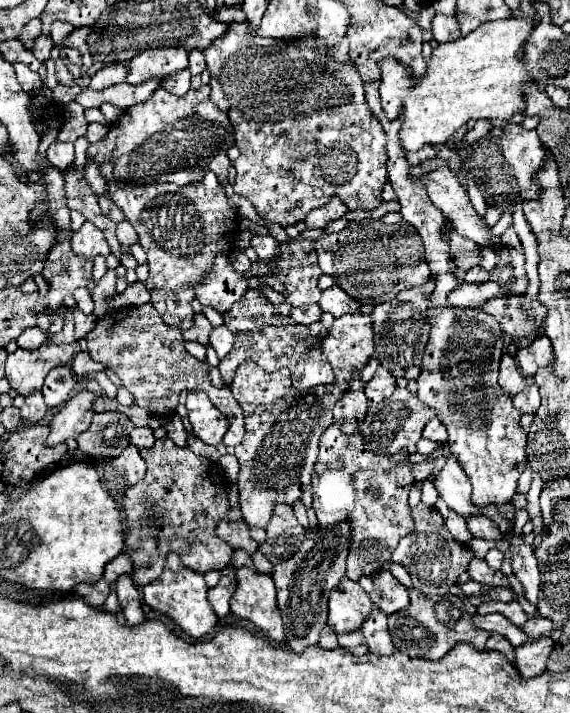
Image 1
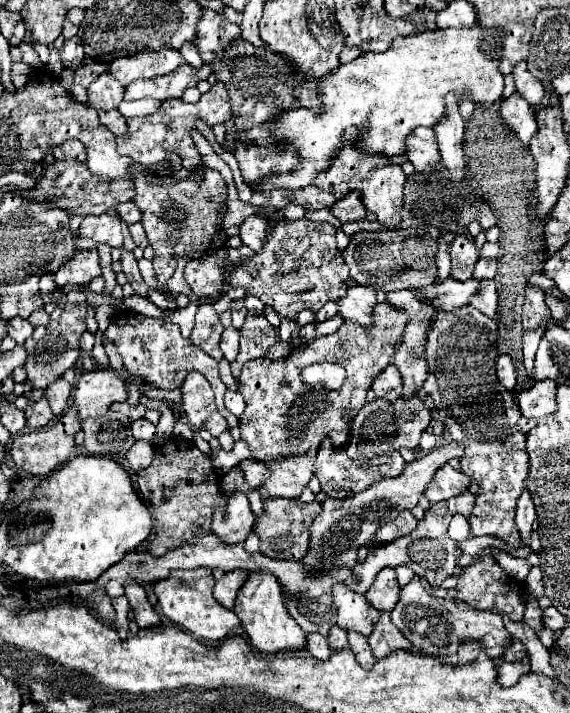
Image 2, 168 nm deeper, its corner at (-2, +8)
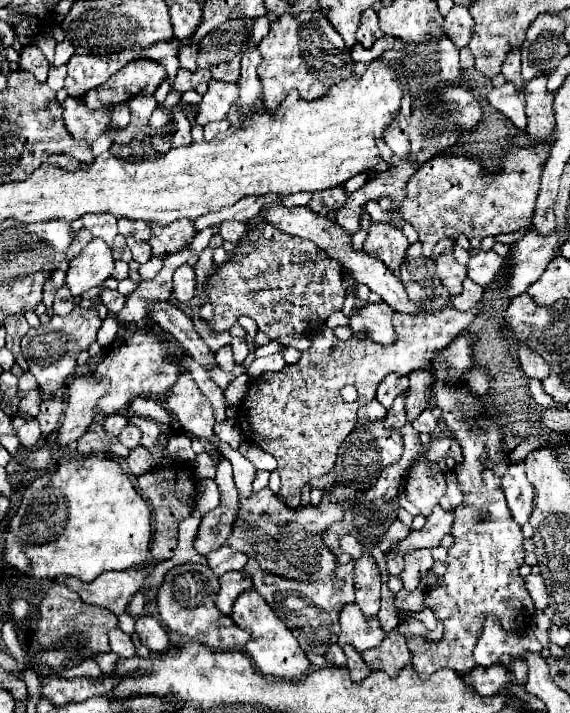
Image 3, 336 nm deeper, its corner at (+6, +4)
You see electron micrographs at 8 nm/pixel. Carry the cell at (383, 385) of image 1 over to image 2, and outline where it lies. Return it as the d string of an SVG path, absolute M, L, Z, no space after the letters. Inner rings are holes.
M391 364L391 368L385 368L373 382L373 392L377 394L377 398L383 398L387 402L395 402L399 400L401 396L401 388L403 388L403 382L401 382L401 374L399 370Z

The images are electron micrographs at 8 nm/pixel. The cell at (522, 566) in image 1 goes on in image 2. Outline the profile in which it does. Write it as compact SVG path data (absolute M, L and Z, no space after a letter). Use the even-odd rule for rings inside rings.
M523 490L523 494L517 500L517 518L515 518L517 528L521 532L521 538L523 538L523 544L529 544L529 540L531 540L533 520L535 520L535 504L531 500L529 490Z

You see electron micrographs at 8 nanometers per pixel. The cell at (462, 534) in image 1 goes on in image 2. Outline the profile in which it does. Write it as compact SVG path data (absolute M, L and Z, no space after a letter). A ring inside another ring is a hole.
M467 490L467 492L451 498L447 504L449 504L449 512L451 514L461 514L461 516L469 518L469 514L471 514L471 510L475 506L475 494Z

